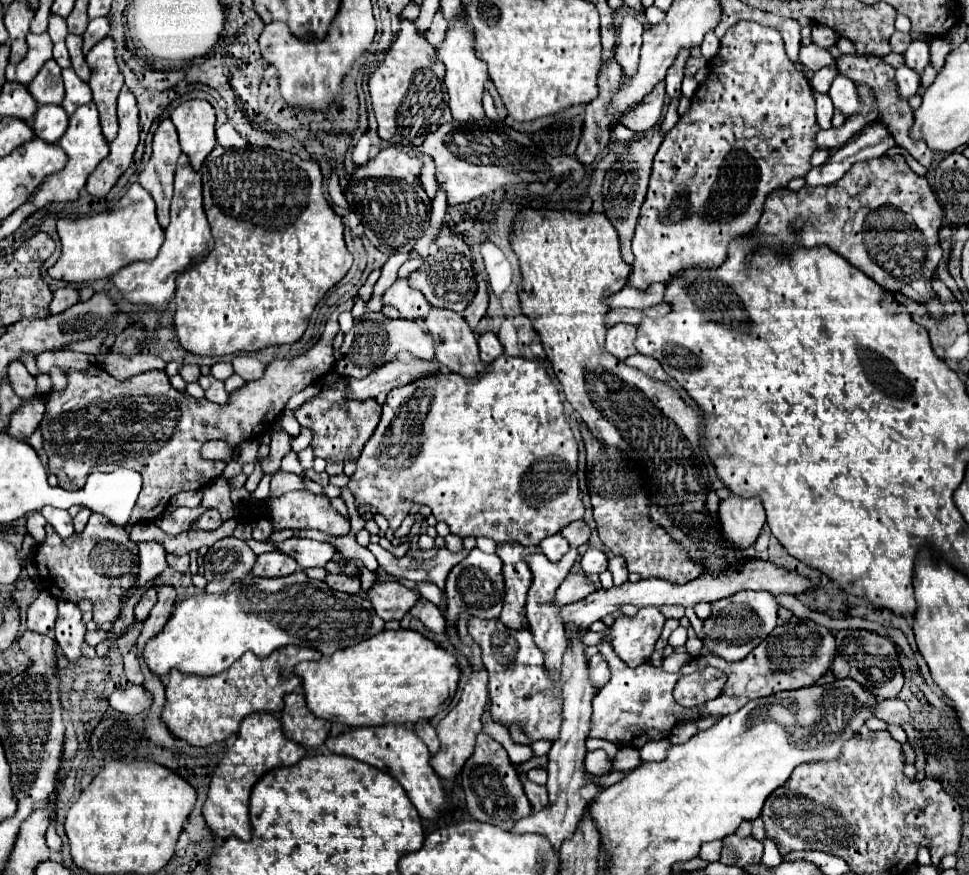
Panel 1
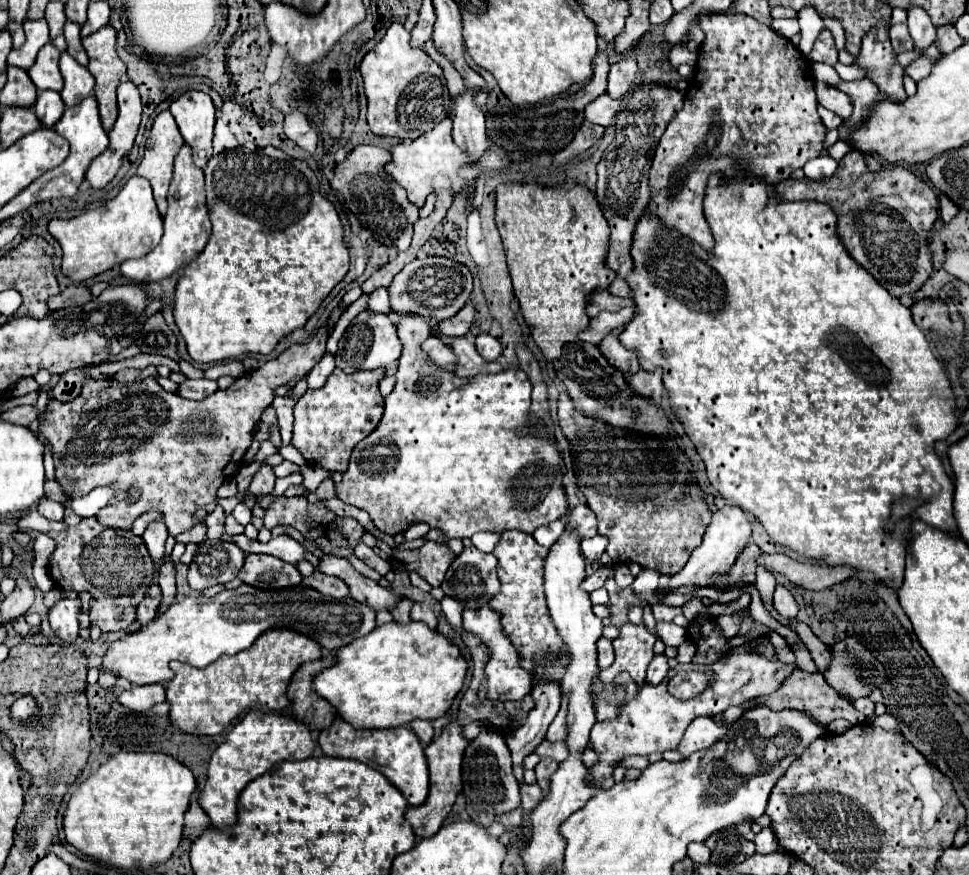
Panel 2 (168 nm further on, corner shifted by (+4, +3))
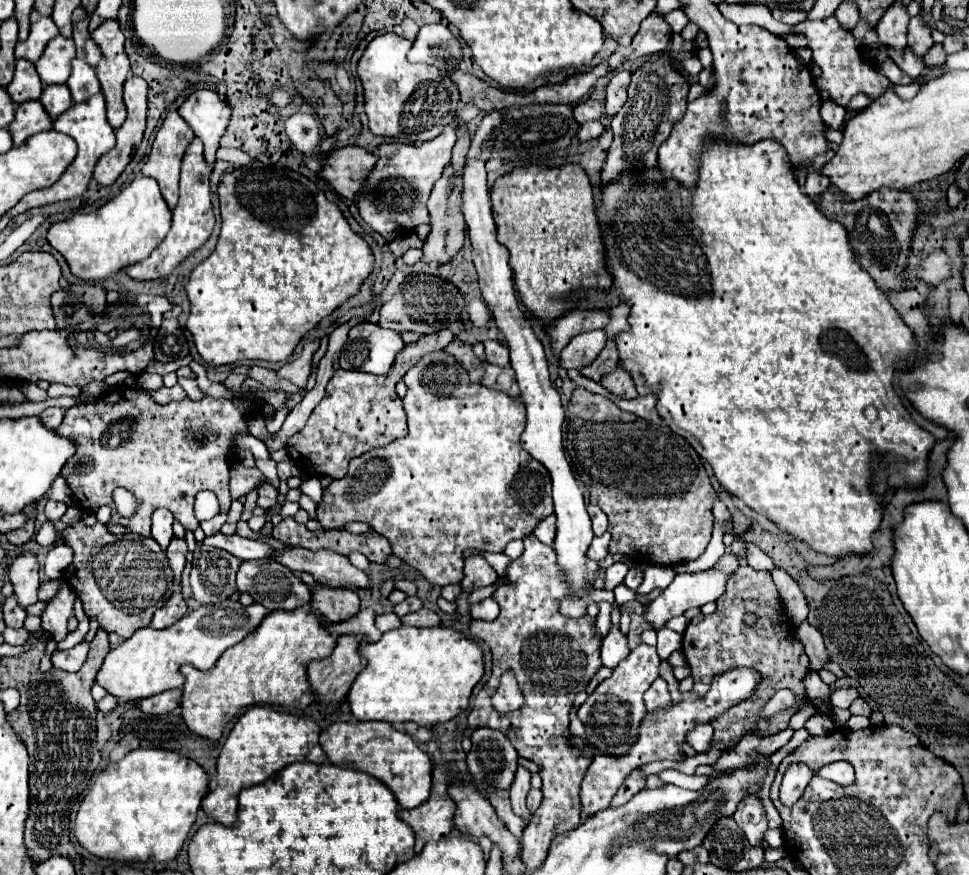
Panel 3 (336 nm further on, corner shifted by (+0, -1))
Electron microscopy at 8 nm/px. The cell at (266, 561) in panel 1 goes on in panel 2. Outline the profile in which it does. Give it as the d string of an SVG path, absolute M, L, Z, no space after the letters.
M248 554L238 578L264 590L278 590L282 586L296 586L302 582L296 566L268 554Z

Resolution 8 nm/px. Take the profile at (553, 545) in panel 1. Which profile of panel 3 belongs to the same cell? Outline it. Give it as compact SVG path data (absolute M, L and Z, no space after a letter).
M548 516L544 518L532 532L540 542L544 544L554 544L554 538L556 538L556 516Z

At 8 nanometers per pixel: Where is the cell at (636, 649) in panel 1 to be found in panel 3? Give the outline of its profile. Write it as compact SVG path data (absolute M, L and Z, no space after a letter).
M640 644L630 652L626 660L622 660L614 668L612 678L602 682L594 690L594 694L588 696L588 700L578 708L578 718L586 728L588 746L594 746L598 752L612 756L622 756L628 752L628 748L618 748L618 746L632 746L636 742L640 722L646 714L642 696L658 678L658 666L660 666L660 658L656 654L656 648L648 644Z

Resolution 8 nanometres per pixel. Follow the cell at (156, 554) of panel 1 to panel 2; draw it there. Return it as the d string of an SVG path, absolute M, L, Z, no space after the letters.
M160 520L160 522L152 522L146 532L142 534L142 540L152 556L154 562L160 562L162 554L164 554L164 542L168 538L168 530L166 530L166 524Z

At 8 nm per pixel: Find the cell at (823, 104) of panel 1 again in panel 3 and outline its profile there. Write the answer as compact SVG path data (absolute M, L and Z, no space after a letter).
M824 100L822 102L820 116L822 116L822 120L824 120L826 126L838 130L844 124L844 114L846 114L846 110L842 106L836 106L832 100Z

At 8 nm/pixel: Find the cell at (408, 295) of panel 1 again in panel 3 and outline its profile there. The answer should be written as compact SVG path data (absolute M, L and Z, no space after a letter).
M430 352L426 356L420 358L418 364L414 364L406 376L406 396L404 396L404 412L408 416L408 434L404 438L398 438L396 442L390 442L388 446L376 448L364 456L358 456L350 462L348 474L342 480L334 480L330 482L330 486L324 488L322 500L318 504L318 520L320 526L324 530L332 530L338 528L342 530L348 522L366 522L370 524L370 528L382 536L386 536L392 546L394 546L394 556L402 558L404 562L408 562L410 566L414 566L418 572L422 572L422 576L438 586L446 586L446 584L456 584L462 580L462 564L464 564L464 552L466 550L486 550L486 552L504 552L506 544L510 540L516 538L524 538L528 534L532 534L534 526L548 518L554 512L554 504L552 504L552 494L550 494L550 474L548 470L536 462L522 446L520 446L520 434L524 432L526 426L526 410L524 404L518 400L508 398L506 394L498 394L496 390L488 390L482 384L470 382L468 378L462 378L462 366L460 362L446 354L446 352Z

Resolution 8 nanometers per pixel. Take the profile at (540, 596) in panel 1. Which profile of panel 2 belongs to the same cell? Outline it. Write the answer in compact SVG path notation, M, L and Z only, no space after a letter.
M536 676L536 684L532 688L532 700L534 708L528 712L526 724L520 726L514 734L506 738L506 744L512 752L514 762L514 774L518 782L522 782L522 760L528 756L542 740L544 734L554 720L554 716L560 710L560 686L554 680L548 680L544 676Z

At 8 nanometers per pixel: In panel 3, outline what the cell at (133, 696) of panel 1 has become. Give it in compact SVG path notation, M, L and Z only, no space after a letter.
M166 690L156 696L140 700L140 710L146 714L168 714L180 706L182 690Z

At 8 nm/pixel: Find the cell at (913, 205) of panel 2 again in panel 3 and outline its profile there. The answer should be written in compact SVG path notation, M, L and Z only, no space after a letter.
M830 188L820 198L820 210L828 220L836 220L846 228L856 262L884 292L906 288L902 274L910 252L910 238L918 220L918 206L910 192L882 188L880 192L872 192L858 202L848 202Z

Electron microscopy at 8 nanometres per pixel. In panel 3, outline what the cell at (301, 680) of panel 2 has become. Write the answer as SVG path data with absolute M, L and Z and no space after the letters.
M342 634L328 658L316 660L308 666L310 686L322 704L338 706L346 698L354 678L366 666L366 660L358 652L362 642L364 634Z

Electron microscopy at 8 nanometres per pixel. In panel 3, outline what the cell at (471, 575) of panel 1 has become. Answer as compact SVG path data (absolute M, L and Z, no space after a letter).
M482 556L466 558L464 580L462 580L462 588L466 592L474 592L478 588L484 588L488 584L494 584L496 580L498 580L498 574L494 572L494 568Z

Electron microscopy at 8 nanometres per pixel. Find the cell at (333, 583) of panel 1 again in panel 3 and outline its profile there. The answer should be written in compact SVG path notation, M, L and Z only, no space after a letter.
M322 586L312 594L312 608L334 624L352 618L360 610L360 600L352 590Z

